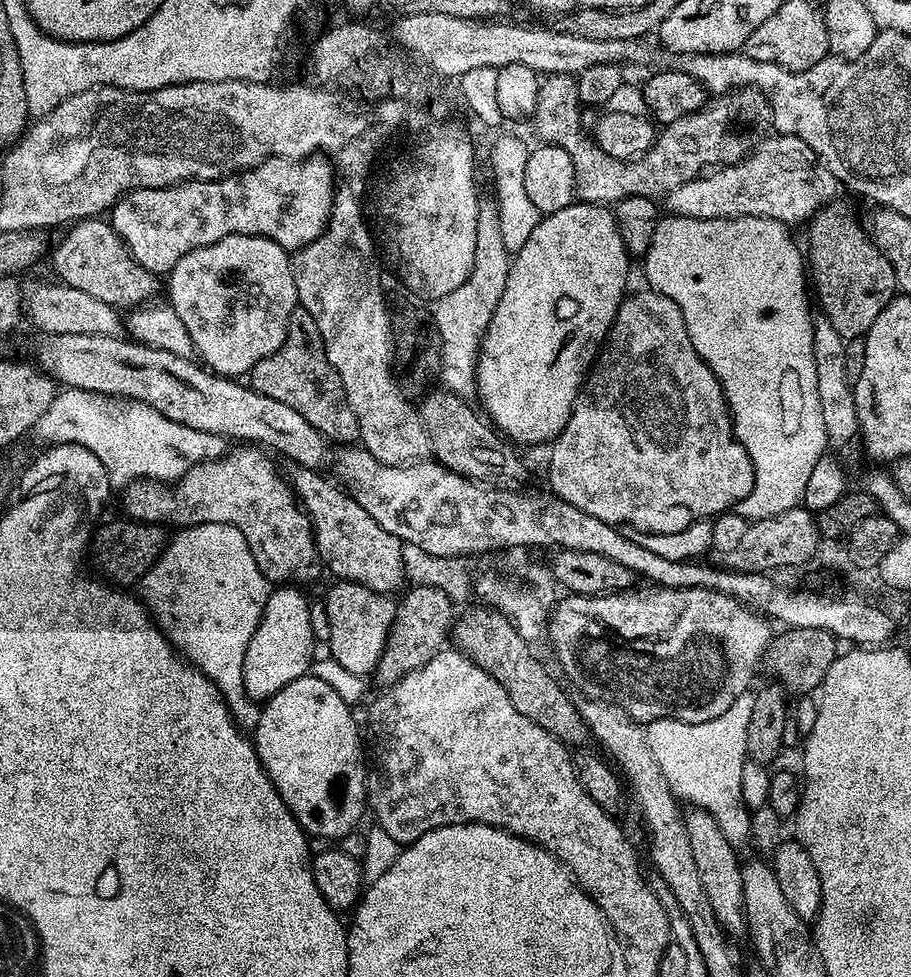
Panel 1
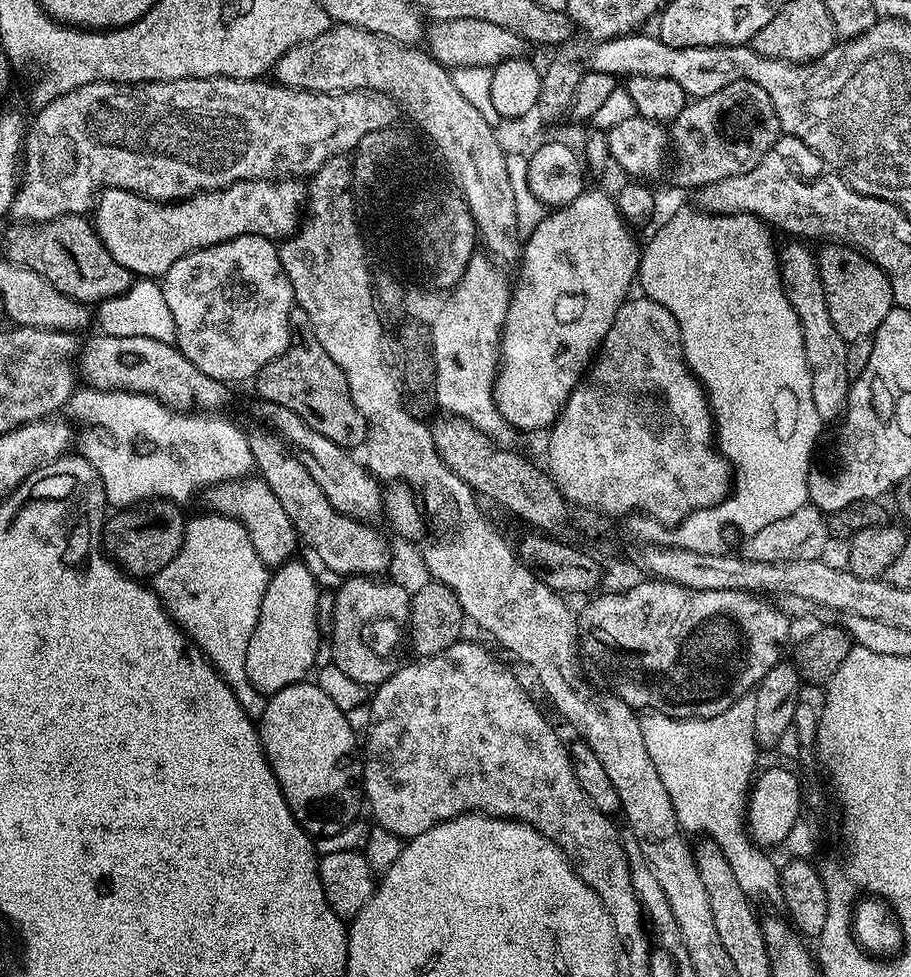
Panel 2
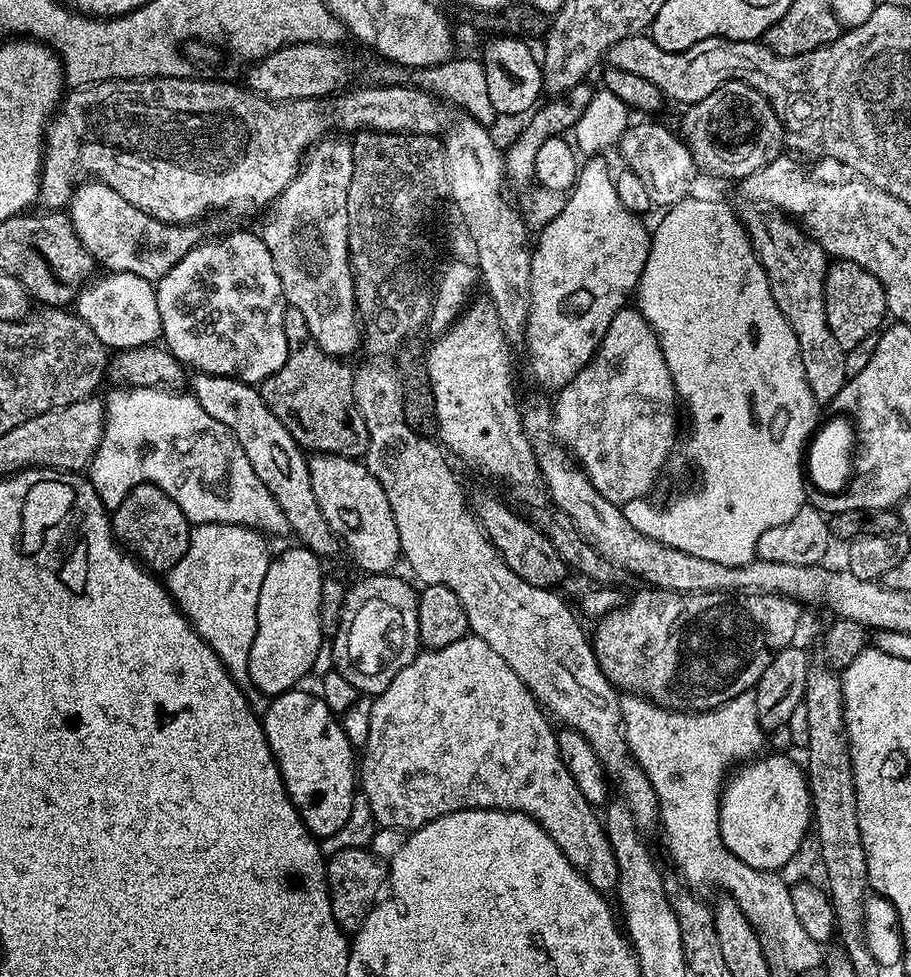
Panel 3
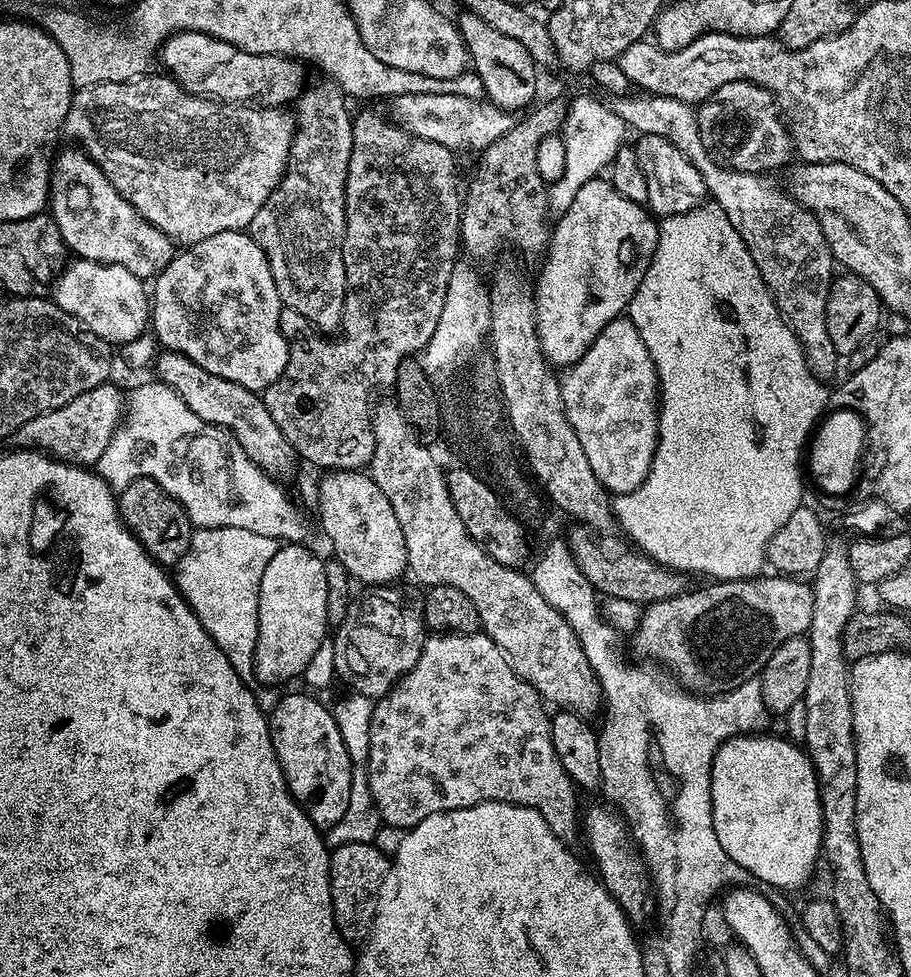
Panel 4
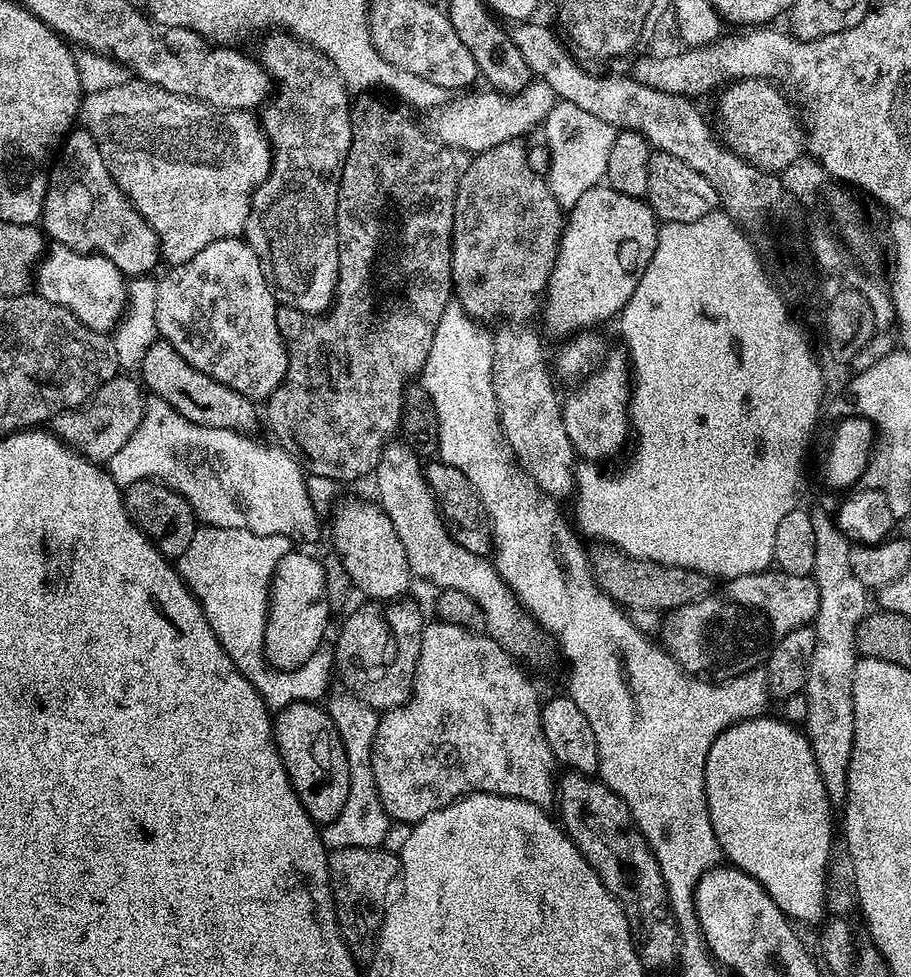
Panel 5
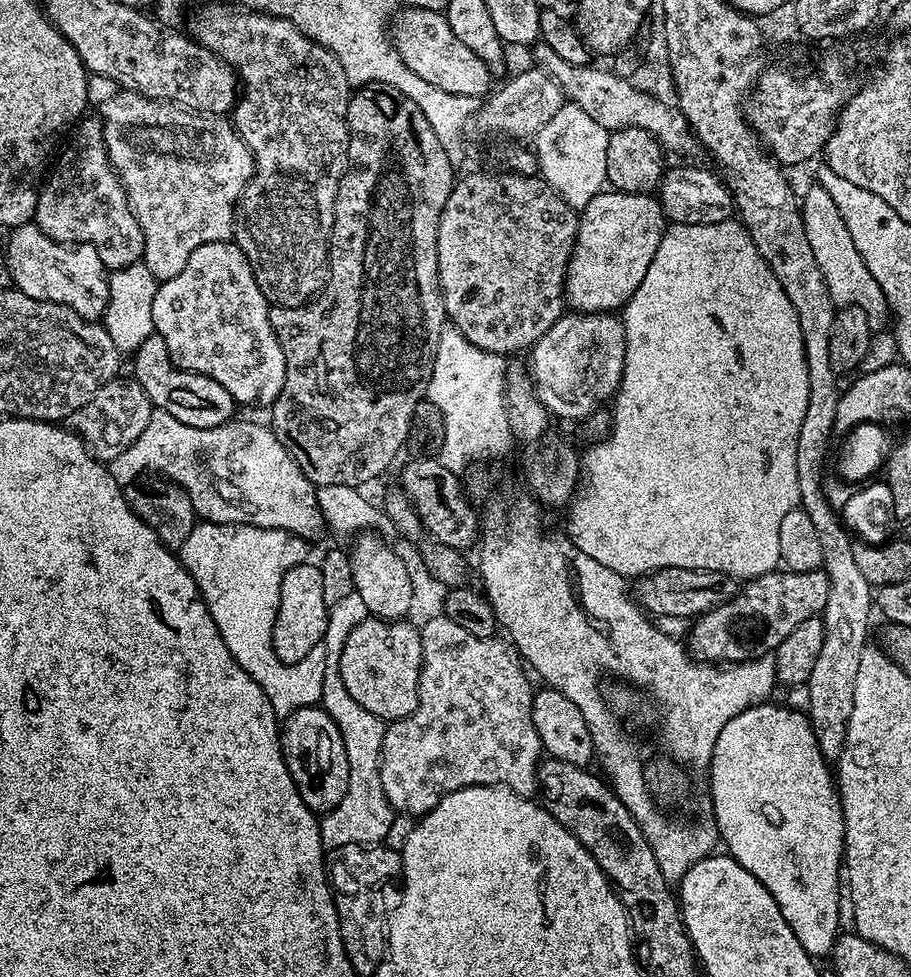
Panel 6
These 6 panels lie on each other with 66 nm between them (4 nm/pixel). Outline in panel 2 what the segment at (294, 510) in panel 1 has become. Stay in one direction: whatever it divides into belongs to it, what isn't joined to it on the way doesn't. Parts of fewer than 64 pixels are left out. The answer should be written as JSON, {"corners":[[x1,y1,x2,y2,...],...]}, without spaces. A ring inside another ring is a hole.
{"corners":[[241,478,231,482,213,484,207,489,206,496,208,496,209,506,212,507,209,509,213,513,228,516,231,520,238,521,247,530,258,558,262,558,262,562,268,565,269,569,275,570,297,555,296,528,290,522,286,510,282,510,282,502,274,498,270,486,266,486,264,480]]}

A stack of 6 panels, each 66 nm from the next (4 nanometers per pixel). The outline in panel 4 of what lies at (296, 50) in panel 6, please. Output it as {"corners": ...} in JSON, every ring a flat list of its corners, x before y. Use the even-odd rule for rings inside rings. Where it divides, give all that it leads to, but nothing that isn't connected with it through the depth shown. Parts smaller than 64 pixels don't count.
{"corners":[[334,82,323,83,309,83,304,91,301,92,300,97,294,101,296,136,290,146,288,168,284,171,284,177,280,179,279,186,273,190,270,198,266,198,266,202,258,210,258,214,254,214,250,225,250,234,254,238,254,242,258,242,258,246,262,246,262,254,266,254,266,262,270,262,270,274,274,274,274,286,278,286,281,305,285,308,298,310,298,314,302,314,302,318,306,318,316,329,325,334,332,334,343,325,344,299,348,292,348,275,346,274,346,266,344,265,344,199,346,198,346,178,348,177,350,150,352,149,353,117,350,115,350,112,348,116,349,101,346,99,343,90]]}

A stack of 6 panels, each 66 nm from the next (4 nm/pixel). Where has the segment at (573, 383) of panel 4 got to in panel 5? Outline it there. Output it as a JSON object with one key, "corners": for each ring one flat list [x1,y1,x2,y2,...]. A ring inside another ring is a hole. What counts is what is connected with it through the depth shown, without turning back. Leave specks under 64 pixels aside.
{"corners":[[609,351,563,401,566,434,588,462,604,462,630,440,630,361,627,351]]}

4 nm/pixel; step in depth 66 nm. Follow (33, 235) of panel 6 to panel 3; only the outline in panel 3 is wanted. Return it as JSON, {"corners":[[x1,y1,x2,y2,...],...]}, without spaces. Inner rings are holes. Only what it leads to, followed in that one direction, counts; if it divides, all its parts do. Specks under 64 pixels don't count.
{"corners":[[108,272,100,279,93,279,76,293,74,312,110,350,138,349,161,339,161,315,155,285,136,274]]}

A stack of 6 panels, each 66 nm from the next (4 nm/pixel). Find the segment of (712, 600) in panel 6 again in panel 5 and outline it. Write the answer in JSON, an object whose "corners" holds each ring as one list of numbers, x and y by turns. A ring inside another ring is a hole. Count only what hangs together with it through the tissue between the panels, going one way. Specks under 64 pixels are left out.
{"corners":[[608,546,597,548,600,549,596,553,593,551,590,556,596,581,608,597,625,609,637,608,640,612,667,614,690,602,698,602,714,591,713,577,702,574,698,570,659,564,649,560,633,560,625,552,613,550]]}

